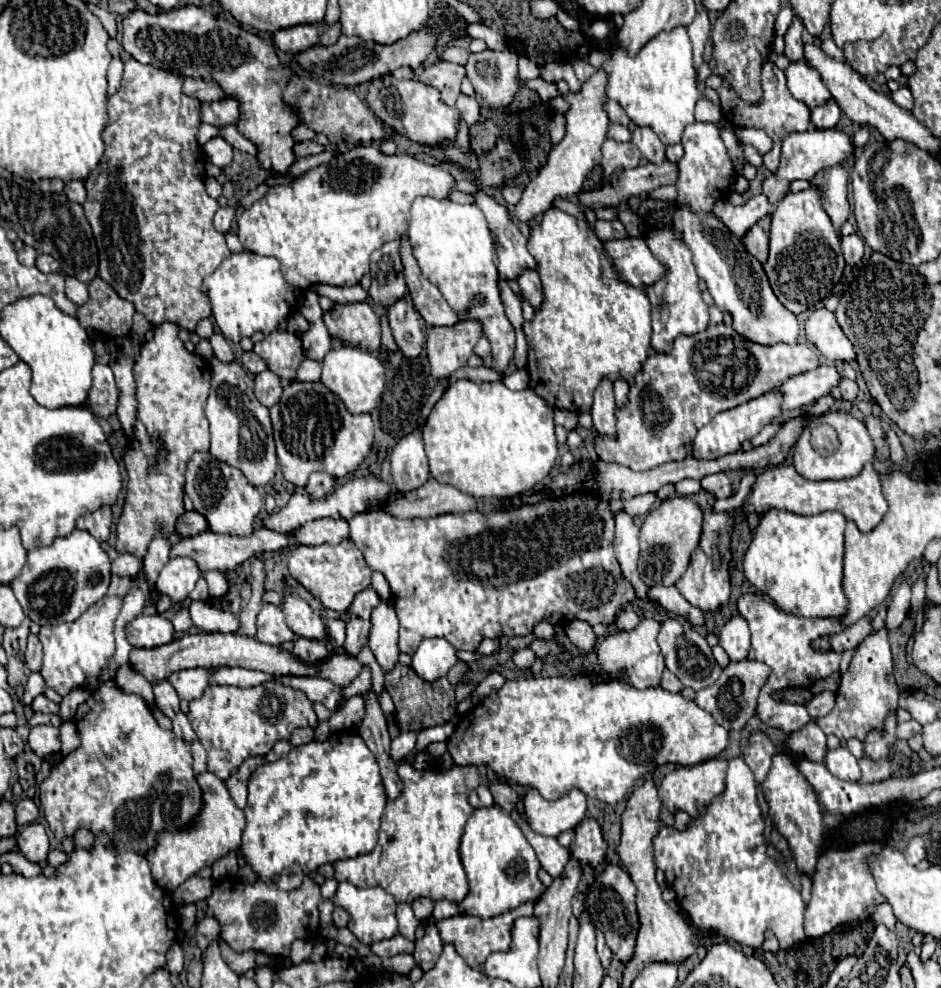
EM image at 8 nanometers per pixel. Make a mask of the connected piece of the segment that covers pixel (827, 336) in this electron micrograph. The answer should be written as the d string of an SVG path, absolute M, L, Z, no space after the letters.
M818 308L810 314L804 324L806 338L824 354L828 360L856 360L856 352L850 340L844 336L836 322L836 316L826 308Z

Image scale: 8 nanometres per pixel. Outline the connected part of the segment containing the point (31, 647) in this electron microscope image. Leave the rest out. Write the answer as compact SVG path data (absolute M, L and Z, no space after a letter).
M36 634L28 636L28 648L26 648L26 664L32 672L40 672L42 668L42 644Z

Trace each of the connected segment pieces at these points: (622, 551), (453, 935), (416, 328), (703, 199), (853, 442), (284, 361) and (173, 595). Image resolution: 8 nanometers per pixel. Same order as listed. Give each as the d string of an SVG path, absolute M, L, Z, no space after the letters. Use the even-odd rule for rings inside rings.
M618 510L614 514L614 522L616 522L616 534L614 534L614 552L616 558L620 562L622 574L632 582L632 586L638 592L638 598L646 600L646 592L648 586L640 580L640 574L636 570L636 562L638 562L638 526L634 524L632 516L626 510Z
M526 902L516 910L510 910L510 912L502 914L502 916L488 918L488 920L472 918L472 916L452 916L452 918L436 922L436 926L440 930L442 940L444 942L452 942L456 946L456 952L466 960L466 964L474 968L474 966L482 966L484 960L492 952L508 952L508 948L512 944L512 920L516 920L520 916L532 916L534 906L534 902Z
M398 300L392 308L388 308L390 328L404 358L416 358L424 348L426 340L418 318L418 312L406 300Z
M694 122L686 126L682 136L682 146L684 146L684 156L680 160L680 178L676 182L678 188L676 202L690 204L694 212L712 212L714 202L728 192L728 186L734 178L734 166L720 138L720 128L710 122Z
M826 412L826 414L818 416L818 418L814 418L812 424L806 426L806 430L800 434L796 446L792 448L792 464L794 464L796 472L800 472L800 476L806 478L806 480L842 480L842 478L852 478L852 476L858 476L862 466L866 462L870 462L872 458L874 458L874 446L872 446L872 438L870 438L864 422L852 418L846 412ZM822 422L834 426L836 432L838 432L838 438L840 438L840 448L832 456L820 456L810 446L810 430L812 430L812 426L814 424L822 424Z
M272 332L254 344L254 352L268 364L268 368L280 378L294 380L296 368L304 360L302 342L290 332Z
M172 558L162 570L154 584L158 594L164 594L172 604L182 604L188 594L194 590L194 584L200 576L200 570L190 558Z

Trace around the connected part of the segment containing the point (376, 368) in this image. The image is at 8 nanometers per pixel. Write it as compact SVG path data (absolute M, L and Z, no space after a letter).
M340 346L330 350L322 362L322 384L330 388L352 414L372 412L381 401L386 389L385 367L376 354L370 354L362 348Z

